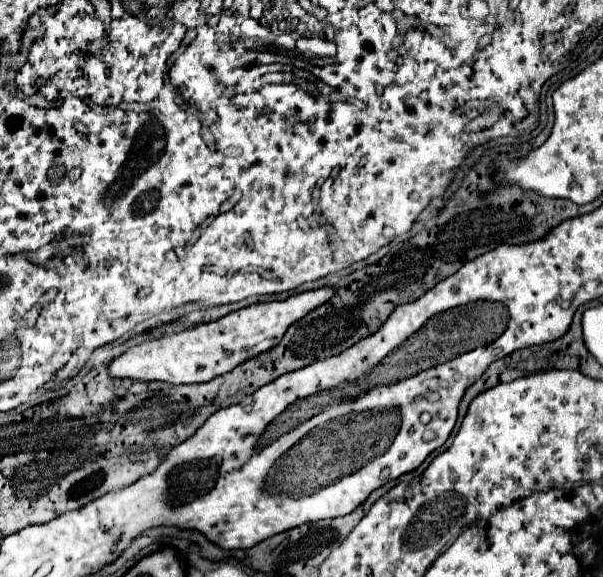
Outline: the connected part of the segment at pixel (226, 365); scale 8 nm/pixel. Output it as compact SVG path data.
M323 287L307 293L299 293L293 297L287 297L285 301L273 301L273 303L255 303L249 307L243 307L239 311L233 311L217 321L197 325L193 329L185 329L181 333L163 335L159 339L143 341L129 351L125 351L121 357L113 359L107 365L107 371L111 377L119 379L139 379L139 381L167 381L167 383L205 383L211 381L217 375L223 375L243 363L243 359L251 359L251 355L259 355L263 351L269 351L271 345L279 343L283 337L283 331L295 319L301 319L311 311L311 307L319 307L319 303L325 303L325 299L331 299L333 289Z

